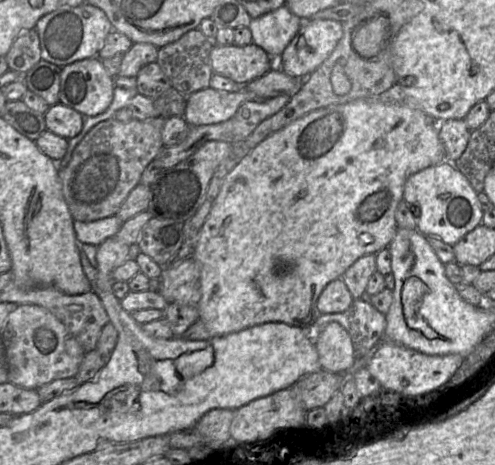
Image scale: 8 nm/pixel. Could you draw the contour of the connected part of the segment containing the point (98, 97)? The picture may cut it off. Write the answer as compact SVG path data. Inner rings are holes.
M90 57L61 68L59 102L92 117L103 113L113 100L115 79L111 77L99 57Z

